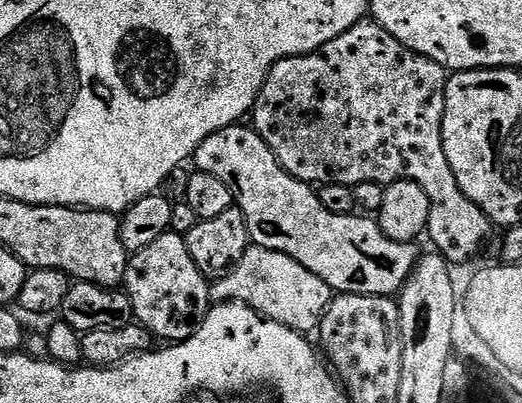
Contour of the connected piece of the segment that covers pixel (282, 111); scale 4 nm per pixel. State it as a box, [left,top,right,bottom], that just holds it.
[252,20,492,263]

